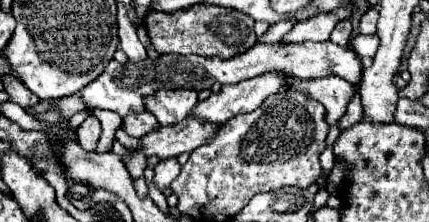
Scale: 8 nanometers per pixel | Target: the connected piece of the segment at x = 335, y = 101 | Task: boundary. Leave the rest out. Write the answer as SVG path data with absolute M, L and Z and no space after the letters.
M334 73L318 79L288 79L286 89L302 91L310 99L320 101L326 107L328 125L336 125L340 121L340 117L346 113L350 97L354 95L352 83Z

